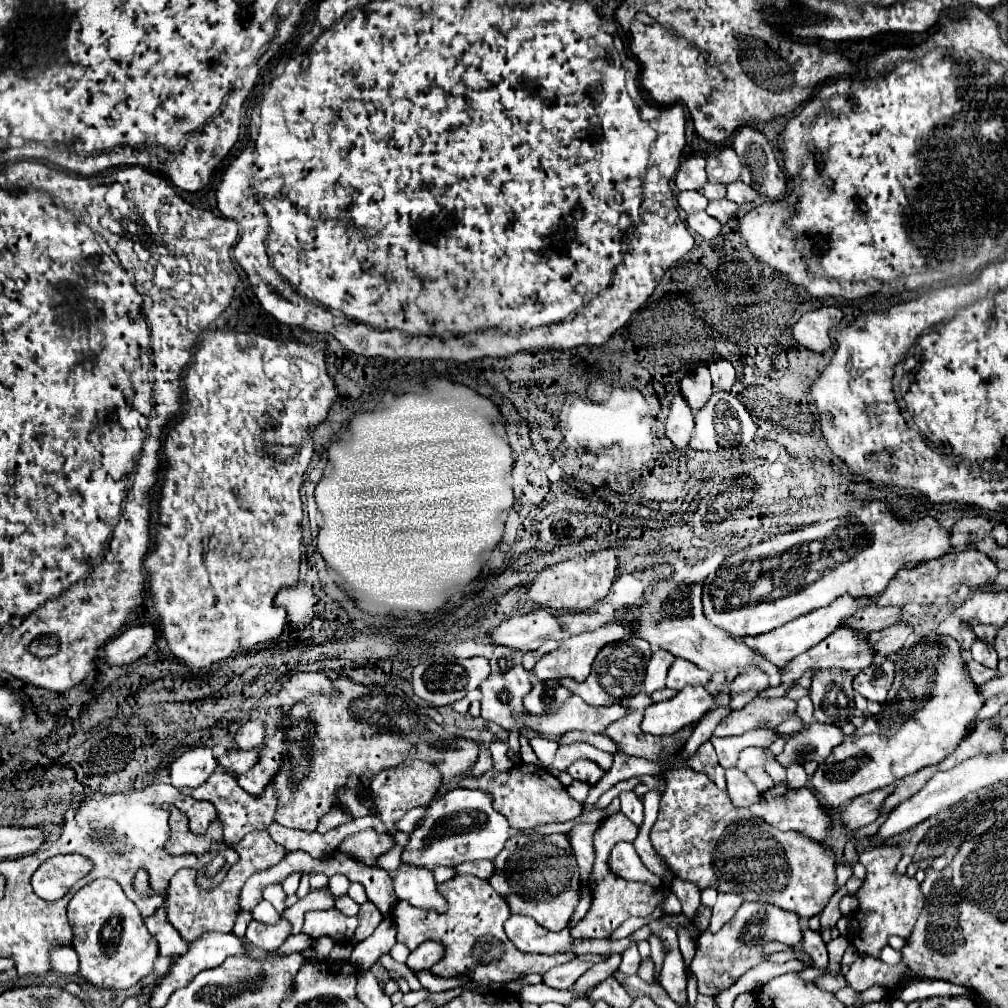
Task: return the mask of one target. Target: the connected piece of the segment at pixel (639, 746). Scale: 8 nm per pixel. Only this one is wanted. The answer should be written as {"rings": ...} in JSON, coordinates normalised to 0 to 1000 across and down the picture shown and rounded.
{"rings":[[[625,706],[623,710],[611,714],[600,724],[599,728],[613,740],[611,746],[621,750],[635,750],[643,754],[651,754],[657,746],[669,748],[673,742],[677,744],[679,734],[669,732],[651,732],[647,728],[639,728],[635,724],[637,706]]]}

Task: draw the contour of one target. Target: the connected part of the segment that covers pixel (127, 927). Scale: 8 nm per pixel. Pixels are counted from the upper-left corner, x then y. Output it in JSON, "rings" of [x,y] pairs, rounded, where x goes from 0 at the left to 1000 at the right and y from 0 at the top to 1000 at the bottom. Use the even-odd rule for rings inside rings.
{"rings":[[[97,871],[83,879],[81,883],[75,885],[75,889],[67,897],[67,913],[73,921],[73,935],[71,940],[79,948],[79,968],[97,978],[97,980],[129,980],[137,976],[141,970],[145,970],[153,962],[153,952],[155,952],[155,933],[143,921],[143,913],[137,905],[137,901],[125,891],[121,881],[107,871]]]}

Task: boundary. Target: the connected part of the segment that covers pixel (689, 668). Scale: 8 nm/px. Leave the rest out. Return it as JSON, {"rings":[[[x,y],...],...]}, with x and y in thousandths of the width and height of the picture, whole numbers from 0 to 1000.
{"rings":[[[671,653],[667,663],[663,665],[661,681],[669,683],[669,685],[677,685],[683,679],[702,679],[704,673],[706,673],[704,667],[694,665],[690,659],[687,659],[679,653]]]}

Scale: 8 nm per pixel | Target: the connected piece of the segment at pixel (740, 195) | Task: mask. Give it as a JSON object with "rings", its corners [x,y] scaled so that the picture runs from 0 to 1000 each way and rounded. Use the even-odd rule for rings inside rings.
{"rings":[[[726,181],[726,183],[722,183],[722,194],[720,194],[722,198],[726,198],[726,200],[730,200],[732,204],[736,204],[736,202],[740,202],[740,200],[748,200],[748,198],[752,198],[752,190],[750,188],[746,188],[746,187],[742,187],[738,181]]]}

